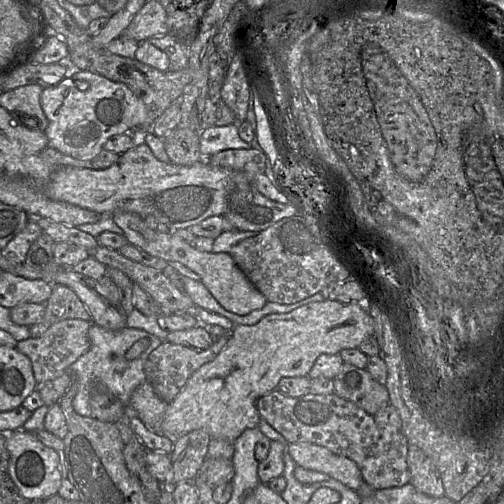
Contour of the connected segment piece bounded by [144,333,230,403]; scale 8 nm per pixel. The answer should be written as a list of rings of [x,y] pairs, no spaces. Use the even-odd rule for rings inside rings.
[[[227,333],[208,349],[200,352],[168,341],[162,342],[150,353],[144,364],[146,379],[152,385],[156,395],[167,403],[173,401],[189,377],[202,365],[212,361],[226,346],[229,338],[230,333]]]

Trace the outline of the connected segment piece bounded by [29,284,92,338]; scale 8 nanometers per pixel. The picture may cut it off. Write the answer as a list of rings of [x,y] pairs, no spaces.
[[[53,285],[52,293],[45,303],[43,318],[29,327],[30,337],[42,335],[52,324],[65,319],[91,321],[91,315],[77,295],[64,285]]]

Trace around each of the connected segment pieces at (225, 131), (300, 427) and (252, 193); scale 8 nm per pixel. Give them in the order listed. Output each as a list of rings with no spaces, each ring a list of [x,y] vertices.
[[[242,122],[219,127],[202,127],[199,131],[200,153],[202,160],[228,149],[251,149],[250,143],[243,141],[238,135],[238,126]]]
[[[278,389],[260,397],[256,407],[261,419],[281,434],[286,443],[310,443],[327,448],[331,452],[353,460],[361,471],[364,482],[374,490],[401,487],[410,482],[407,465],[409,443],[401,429],[380,428],[374,416],[368,414],[354,403],[332,394],[308,393],[301,397],[288,397]]]
[[[237,183],[227,196],[223,216],[239,231],[262,231],[283,218],[291,217],[298,209],[288,203],[282,204],[262,195],[250,183]]]

